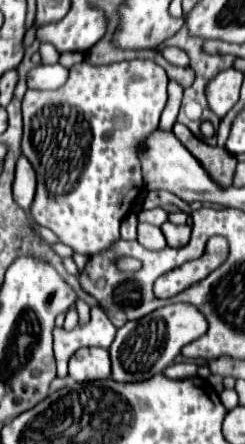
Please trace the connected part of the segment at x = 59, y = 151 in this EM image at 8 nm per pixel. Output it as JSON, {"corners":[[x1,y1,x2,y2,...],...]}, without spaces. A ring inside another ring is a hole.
{"corners":[[130,60,130,62,114,62,108,66,94,66,88,62,74,64,70,68,70,78,64,86,56,90,28,90,24,100,22,100,22,114,24,114,24,136,22,136,22,154,32,162,36,174,38,174,38,188,36,188,36,198,30,208,32,220,44,228,50,228,62,244,74,248,76,254,86,254,86,256,96,256,100,252,110,250,118,240,120,240,120,222,124,220,126,214,132,212,140,190,144,190,144,178,140,170,140,148,142,142,158,130,158,120,168,102,168,76,166,72,152,60]]}

